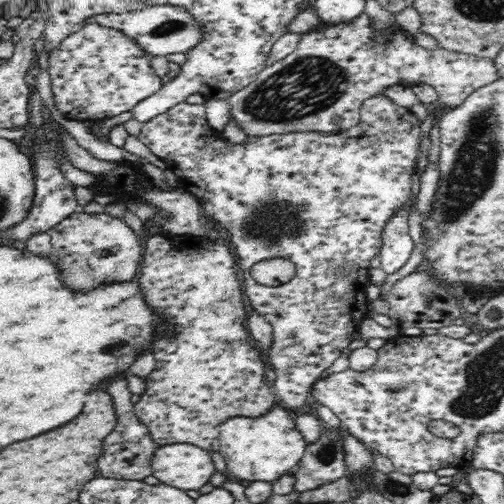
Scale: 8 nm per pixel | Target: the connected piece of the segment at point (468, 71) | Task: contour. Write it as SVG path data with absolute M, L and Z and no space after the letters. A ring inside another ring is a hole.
M362 12L358 18L354 18L352 22L336 24L336 25L324 25L322 28L316 28L313 31L304 33L300 36L300 42L298 42L298 48L293 50L288 56L282 58L274 64L267 65L264 70L257 74L257 77L253 81L245 86L242 90L236 91L230 98L227 98L230 105L231 120L234 120L247 136L270 136L271 134L288 134L294 132L340 132L340 130L350 130L352 126L356 126L357 122L360 122L360 110L362 102L367 98L372 98L376 95L382 95L382 91L389 86L411 86L418 83L426 83L436 89L438 93L439 102L449 106L460 106L464 102L465 98L468 98L472 92L481 86L486 86L495 80L498 80L498 71L496 71L496 65L492 59L480 58L474 55L467 55L464 53L457 53L454 51L446 51L442 47L436 47L435 49L426 49L418 46L411 36L402 31L401 28L394 25L384 30L376 29L371 25L372 20L369 16Z

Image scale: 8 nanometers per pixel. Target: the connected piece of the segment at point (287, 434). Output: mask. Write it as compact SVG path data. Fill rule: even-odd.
M280 403L258 418L227 418L222 422L221 430L219 452L225 460L230 477L245 484L256 480L278 480L282 474L294 471L306 451L307 442L296 428L295 419Z

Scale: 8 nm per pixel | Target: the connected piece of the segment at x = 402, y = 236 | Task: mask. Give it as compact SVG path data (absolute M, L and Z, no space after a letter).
M404 205L399 206L395 215L383 226L384 234L378 258L382 262L382 270L388 274L394 274L404 267L415 248L409 234L408 214Z

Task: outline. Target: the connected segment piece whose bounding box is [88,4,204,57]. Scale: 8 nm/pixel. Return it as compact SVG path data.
M151 4L142 10L124 14L99 14L88 18L90 22L99 23L124 33L133 38L138 46L151 56L168 56L168 54L184 53L199 43L202 35L201 24L198 24L183 6Z

